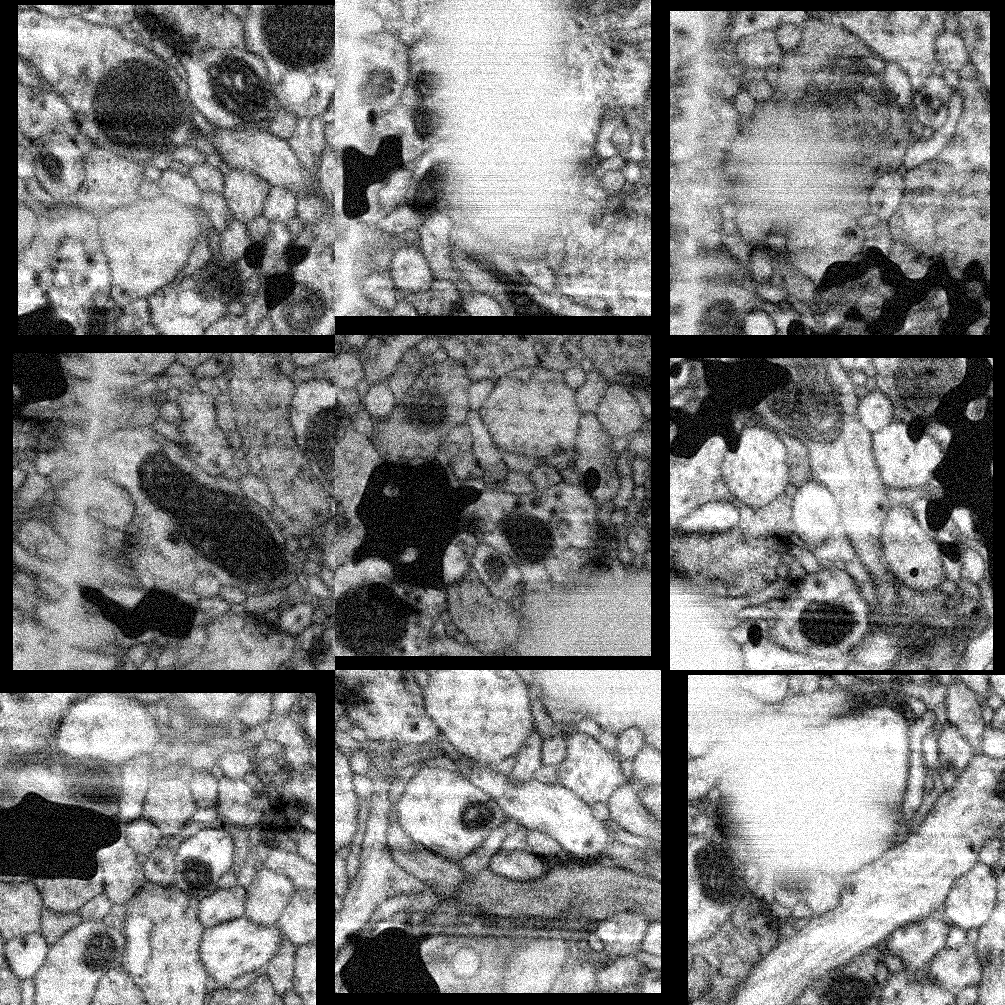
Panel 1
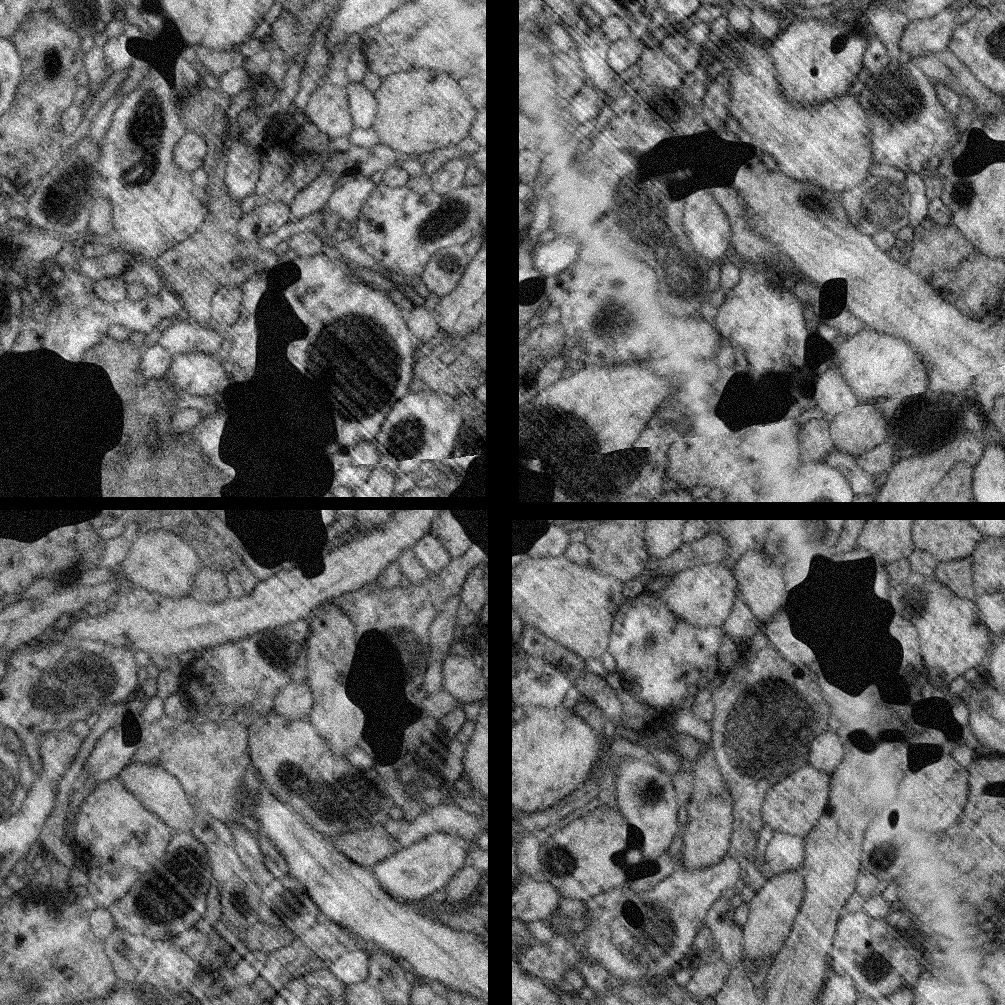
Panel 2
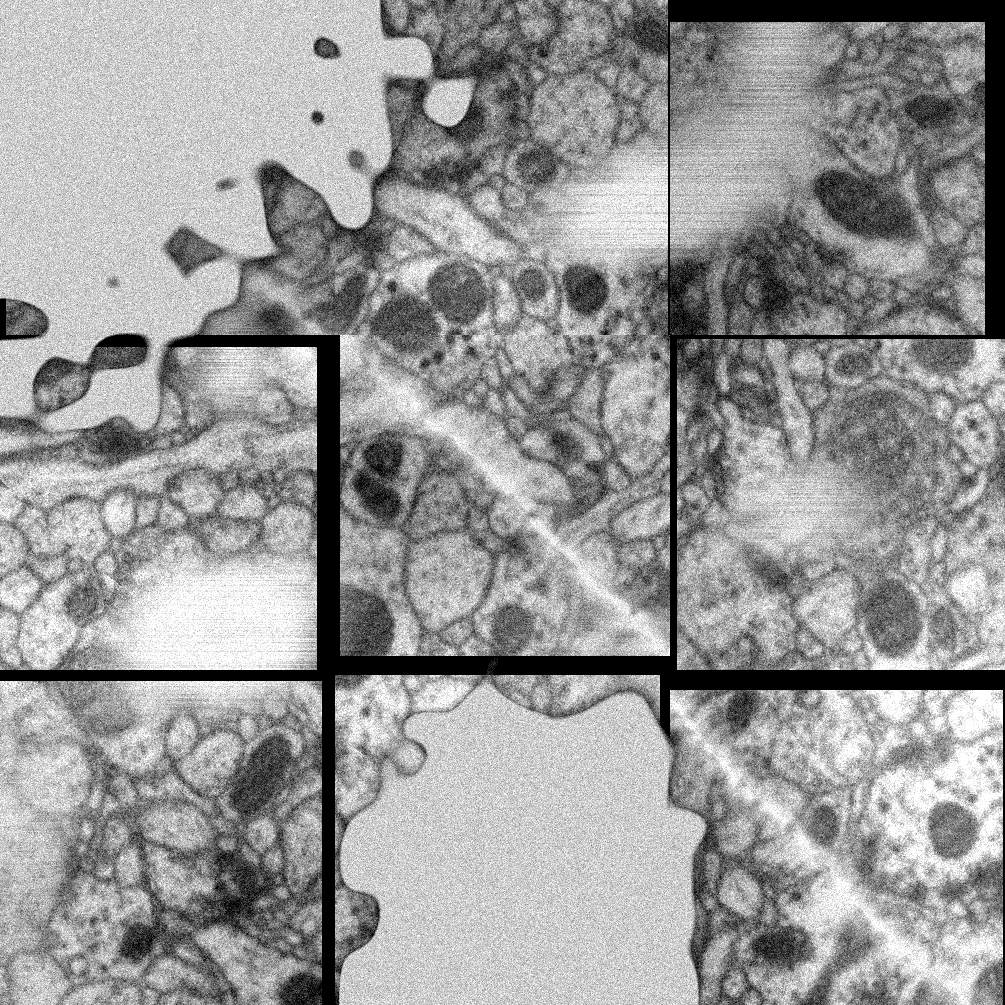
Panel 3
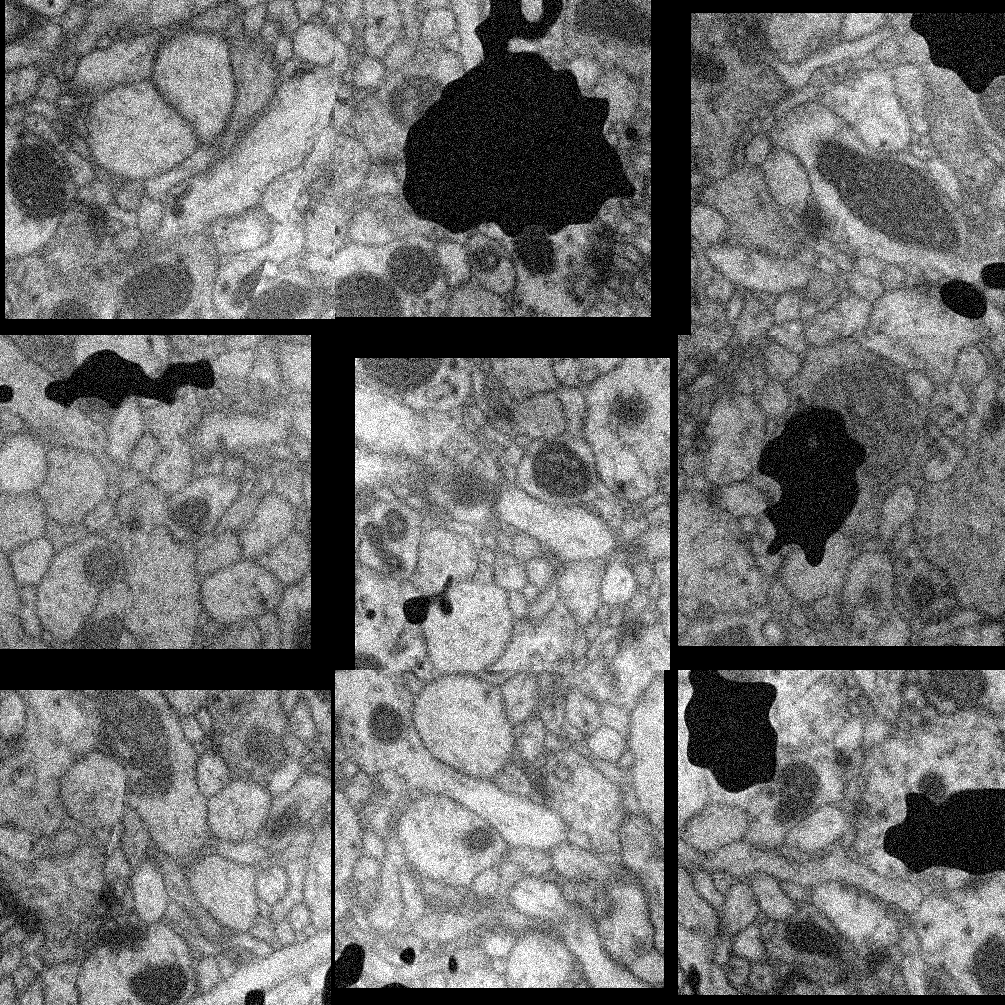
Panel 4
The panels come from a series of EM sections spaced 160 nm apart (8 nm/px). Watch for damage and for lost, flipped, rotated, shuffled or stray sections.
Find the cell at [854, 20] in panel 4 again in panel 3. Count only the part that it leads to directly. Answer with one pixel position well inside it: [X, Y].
[828, 46]

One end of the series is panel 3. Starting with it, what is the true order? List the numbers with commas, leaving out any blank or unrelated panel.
3, 4, 1, 2

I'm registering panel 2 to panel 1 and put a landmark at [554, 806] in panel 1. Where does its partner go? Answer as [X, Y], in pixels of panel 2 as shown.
[455, 840]

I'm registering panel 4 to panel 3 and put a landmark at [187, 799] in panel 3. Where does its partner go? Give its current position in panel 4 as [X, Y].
[213, 847]

